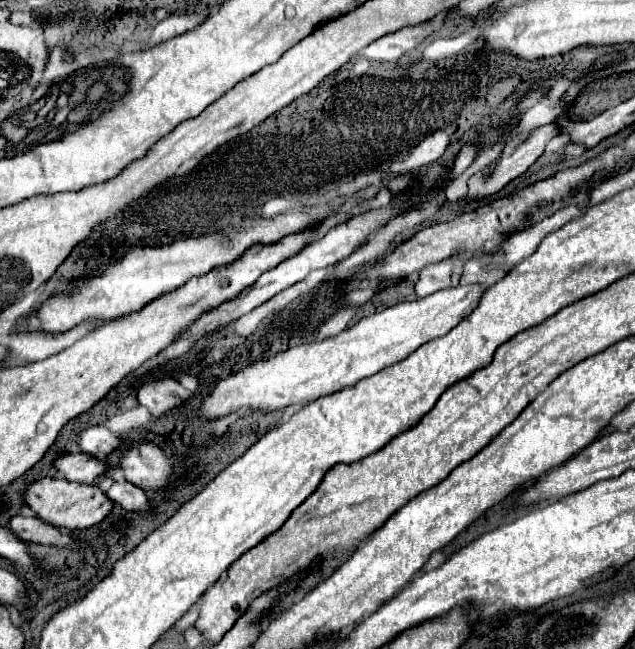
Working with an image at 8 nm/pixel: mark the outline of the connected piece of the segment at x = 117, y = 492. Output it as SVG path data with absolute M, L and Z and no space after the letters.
M114 482L108 490L106 490L106 496L122 506L126 512L146 512L150 510L148 506L148 498L144 494L144 490L140 490L138 486L130 484L130 482Z

